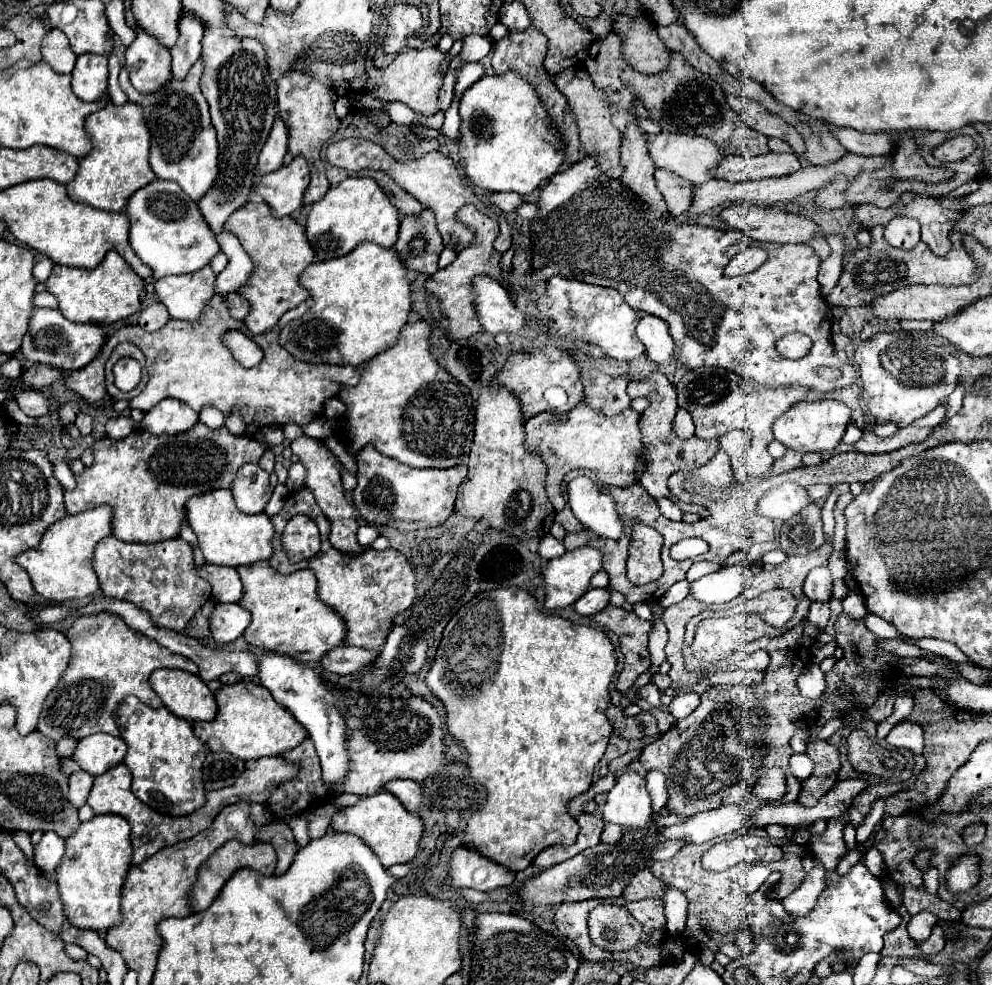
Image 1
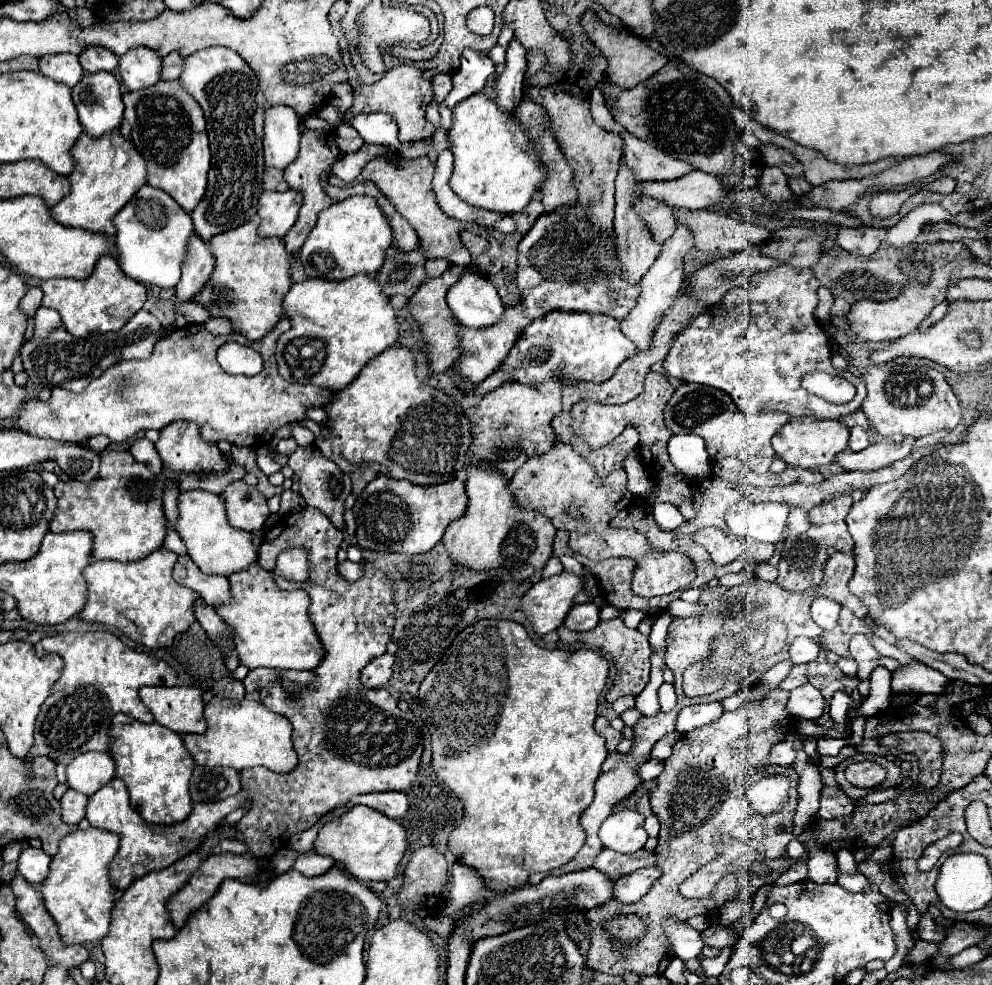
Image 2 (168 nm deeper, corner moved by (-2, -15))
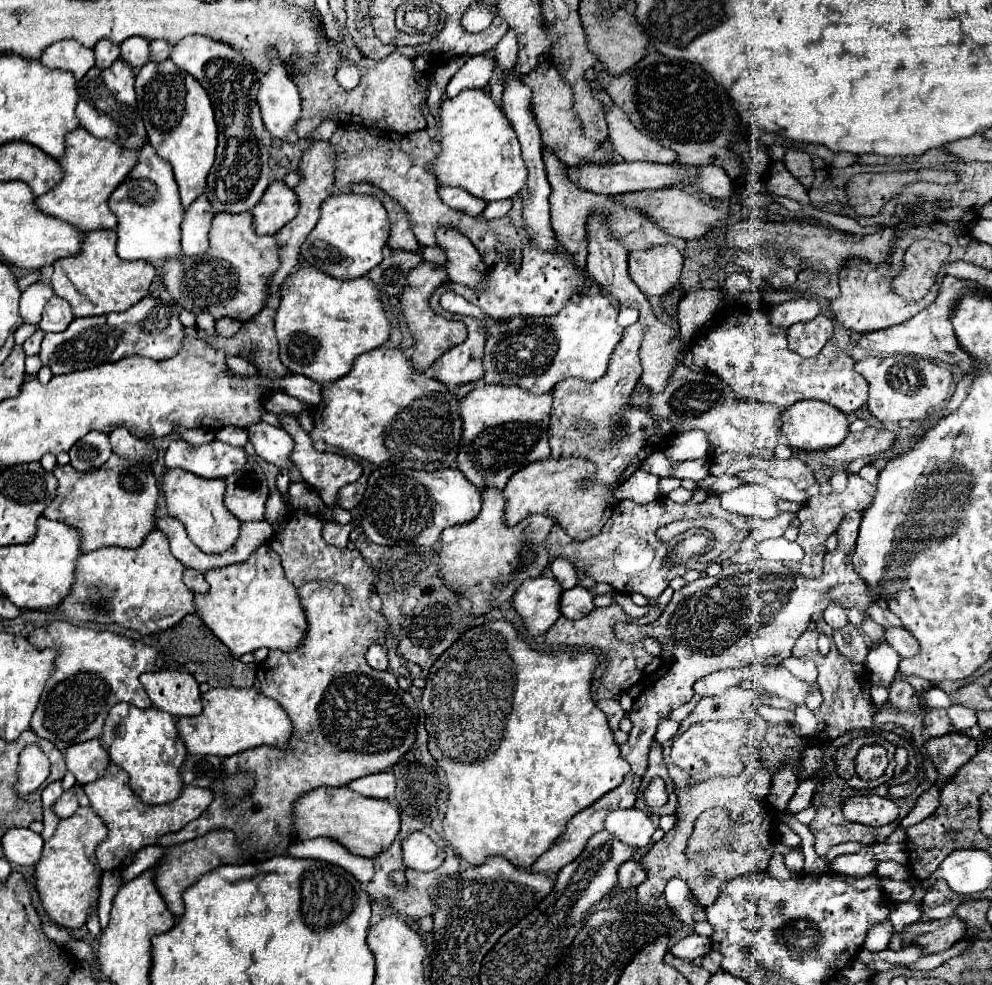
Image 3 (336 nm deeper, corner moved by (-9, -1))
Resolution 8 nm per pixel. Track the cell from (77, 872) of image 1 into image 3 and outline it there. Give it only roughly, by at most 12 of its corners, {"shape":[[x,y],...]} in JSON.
{"shape":[[92,808],[60,820],[36,864],[52,922],[80,928],[98,910],[96,846]]}

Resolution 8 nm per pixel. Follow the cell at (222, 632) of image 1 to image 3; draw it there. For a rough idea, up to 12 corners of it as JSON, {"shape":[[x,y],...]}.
{"shape":[[184,570],[184,584],[194,594],[206,594],[208,584],[196,570]]}

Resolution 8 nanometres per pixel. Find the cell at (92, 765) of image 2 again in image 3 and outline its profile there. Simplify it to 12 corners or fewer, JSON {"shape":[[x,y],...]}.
{"shape":[[100,740],[66,750],[66,766],[82,786],[110,764]]}

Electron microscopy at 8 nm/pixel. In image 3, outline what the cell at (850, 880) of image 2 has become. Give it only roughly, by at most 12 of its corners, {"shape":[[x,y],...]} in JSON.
{"shape":[[874,876],[892,902],[906,902],[914,890],[908,882]]}

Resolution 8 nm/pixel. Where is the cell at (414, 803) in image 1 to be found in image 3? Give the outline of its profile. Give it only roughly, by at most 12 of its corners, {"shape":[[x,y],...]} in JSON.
{"shape":[[392,772],[372,774],[348,784],[370,798],[390,798],[396,790]]}

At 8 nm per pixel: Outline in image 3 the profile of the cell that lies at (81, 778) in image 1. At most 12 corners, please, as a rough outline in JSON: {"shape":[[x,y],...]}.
{"shape":[[76,786],[66,790],[54,804],[58,818],[68,818],[78,810]]}

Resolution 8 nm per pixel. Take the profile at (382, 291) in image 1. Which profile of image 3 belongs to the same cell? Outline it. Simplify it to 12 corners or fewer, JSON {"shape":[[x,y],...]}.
{"shape":[[304,266],[282,282],[280,360],[318,384],[382,346],[368,276]]}

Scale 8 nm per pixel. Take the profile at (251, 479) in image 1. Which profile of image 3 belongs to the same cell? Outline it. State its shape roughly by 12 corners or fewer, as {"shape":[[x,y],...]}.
{"shape":[[242,466],[226,478],[226,508],[240,520],[264,518],[262,468]]}

